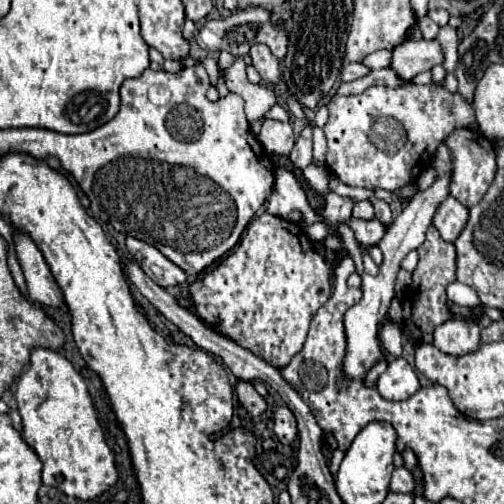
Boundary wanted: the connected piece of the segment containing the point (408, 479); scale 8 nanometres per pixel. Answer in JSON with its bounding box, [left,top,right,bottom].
[391,466,415,494]

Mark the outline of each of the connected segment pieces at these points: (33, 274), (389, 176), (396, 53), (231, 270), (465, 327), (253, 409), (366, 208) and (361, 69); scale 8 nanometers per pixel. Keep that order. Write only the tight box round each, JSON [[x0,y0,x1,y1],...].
[[13,230,63,306],[325,84,475,190],[391,38,445,80],[189,212,333,368],[433,320,481,356],[235,380,267,416],[353,200,375,220],[341,62,371,82]]

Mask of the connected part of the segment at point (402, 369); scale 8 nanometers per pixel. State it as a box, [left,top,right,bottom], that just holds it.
[377,356,419,400]

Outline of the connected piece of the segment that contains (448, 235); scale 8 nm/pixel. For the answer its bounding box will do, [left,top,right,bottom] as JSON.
[433,196,469,242]

